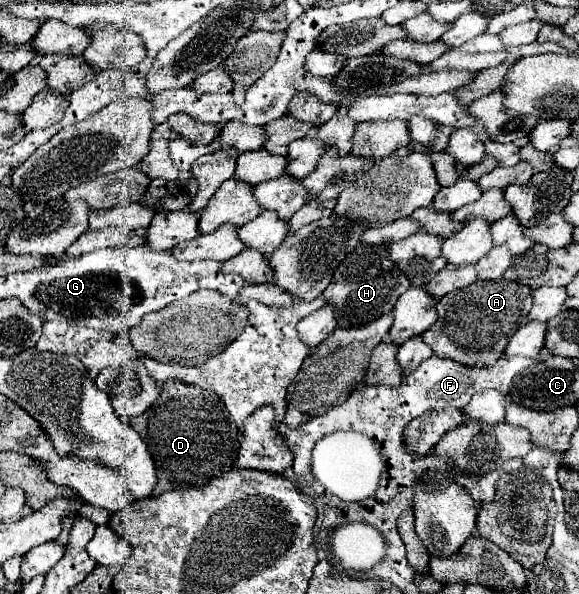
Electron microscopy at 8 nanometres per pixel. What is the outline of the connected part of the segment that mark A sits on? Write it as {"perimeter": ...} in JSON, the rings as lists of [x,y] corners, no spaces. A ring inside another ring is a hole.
{"perimeter":[[[477,280],[467,288],[445,294],[437,302],[439,320],[421,336],[437,356],[451,358],[463,366],[493,366],[505,352],[509,338],[521,326],[523,314],[527,318],[533,306],[533,292],[529,286],[509,280]],[[455,320],[483,320],[483,322],[455,322]]]}

